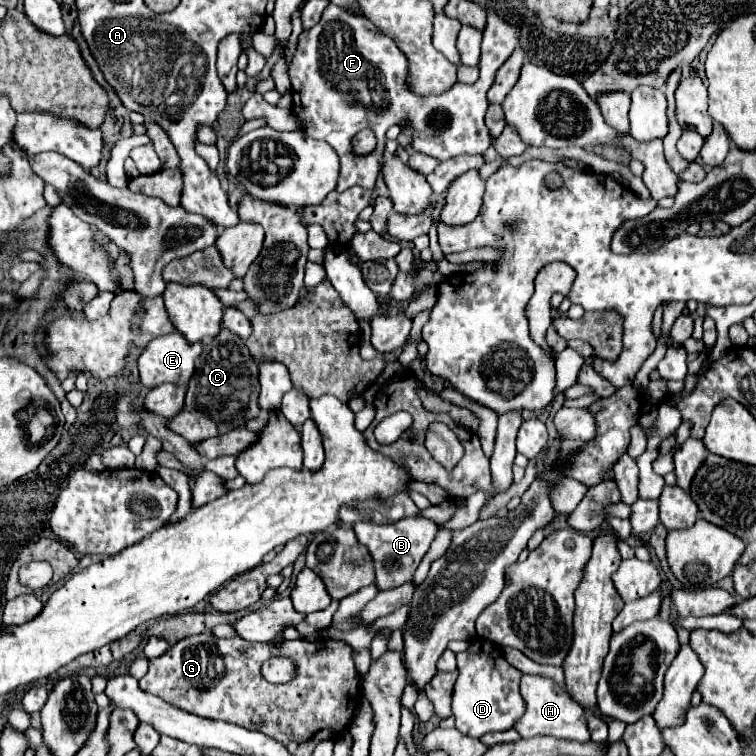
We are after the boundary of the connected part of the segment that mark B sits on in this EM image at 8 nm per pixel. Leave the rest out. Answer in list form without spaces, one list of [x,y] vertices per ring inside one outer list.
[[[406,517],[392,525],[374,525],[374,523],[356,523],[354,525],[356,537],[360,543],[368,547],[374,561],[374,585],[380,591],[400,587],[408,581],[412,581],[416,567],[420,565],[422,557],[430,549],[430,543],[434,541],[438,533],[438,525],[426,517]]]

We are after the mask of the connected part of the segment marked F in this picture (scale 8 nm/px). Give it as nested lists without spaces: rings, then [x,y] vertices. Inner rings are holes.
[[[334,3],[324,9],[322,19],[318,25],[314,25],[310,31],[304,31],[298,39],[298,49],[290,65],[290,81],[292,81],[292,93],[294,93],[294,113],[302,123],[302,129],[312,139],[322,139],[328,145],[332,145],[340,157],[340,177],[336,191],[346,191],[354,185],[360,185],[364,189],[374,189],[376,175],[380,173],[385,150],[384,138],[386,131],[392,125],[404,125],[412,123],[412,131],[416,131],[416,139],[412,141],[414,149],[420,153],[426,153],[430,157],[436,157],[440,161],[446,161],[454,155],[479,154],[481,148],[490,144],[488,129],[485,125],[486,91],[490,89],[494,75],[498,67],[510,57],[510,53],[516,47],[518,39],[518,27],[504,23],[502,17],[488,13],[488,25],[484,29],[484,39],[481,45],[481,57],[479,63],[480,79],[474,85],[456,83],[448,91],[440,95],[416,95],[408,87],[408,59],[406,55],[396,47],[388,35],[384,35],[376,25],[368,23],[368,19],[360,19],[352,15],[350,11],[344,11],[336,7]],[[362,129],[372,129],[376,135],[376,149],[370,155],[356,155],[352,151],[352,139]]]

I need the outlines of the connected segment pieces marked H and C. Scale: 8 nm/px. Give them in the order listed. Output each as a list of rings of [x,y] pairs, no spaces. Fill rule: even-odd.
[[[524,675],[520,683],[520,693],[526,701],[526,713],[514,725],[514,729],[520,733],[522,739],[536,737],[536,735],[550,735],[556,739],[570,739],[570,741],[580,741],[580,743],[590,741],[584,709],[574,699],[570,699],[568,691],[564,691],[558,683],[542,675]]]
[[[222,329],[216,339],[204,345],[198,367],[188,383],[184,409],[168,421],[168,427],[190,443],[242,427],[244,421],[258,417],[260,413],[258,391],[258,363],[238,335]]]

